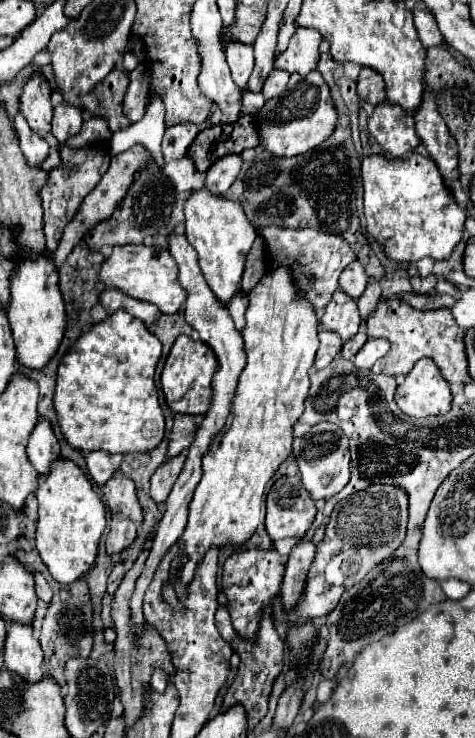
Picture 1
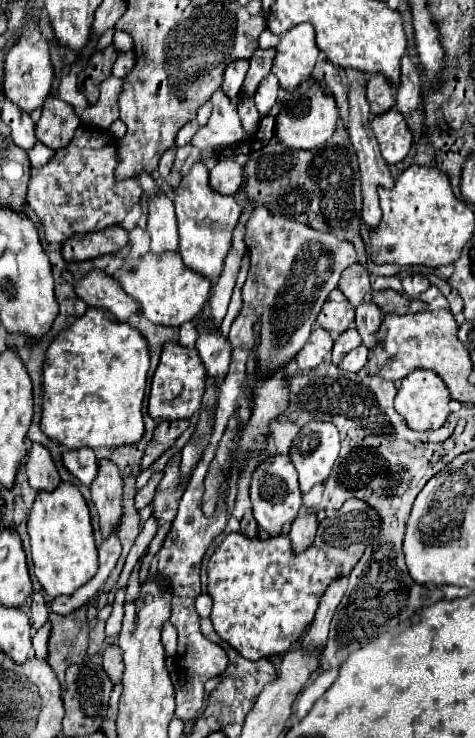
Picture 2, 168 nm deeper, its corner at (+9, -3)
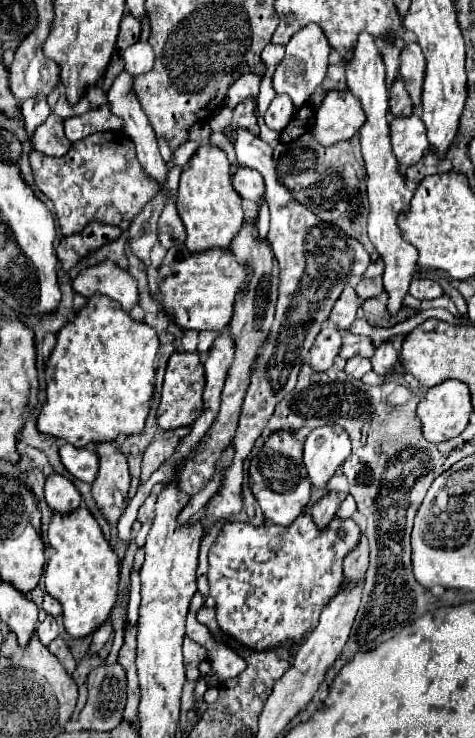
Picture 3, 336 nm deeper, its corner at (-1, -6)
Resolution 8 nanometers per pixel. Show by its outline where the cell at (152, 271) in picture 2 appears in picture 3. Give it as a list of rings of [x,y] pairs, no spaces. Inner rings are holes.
[[[175,246],[167,252],[163,266],[159,268],[159,288],[161,288],[161,304],[165,312],[185,330],[225,330],[233,316],[235,298],[239,292],[249,288],[251,264],[243,264],[235,260],[233,252],[199,252],[199,256],[191,256],[187,248]]]

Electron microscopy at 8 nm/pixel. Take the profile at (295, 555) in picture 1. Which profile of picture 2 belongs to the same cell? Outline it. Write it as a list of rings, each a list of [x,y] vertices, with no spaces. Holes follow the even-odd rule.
[[[299,515],[293,523],[291,523],[291,531],[289,531],[289,539],[291,539],[291,549],[293,553],[303,553],[315,537],[317,531],[317,519],[315,515]]]

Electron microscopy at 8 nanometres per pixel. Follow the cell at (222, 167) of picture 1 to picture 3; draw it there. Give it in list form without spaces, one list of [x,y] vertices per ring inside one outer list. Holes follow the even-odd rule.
[[[239,168],[233,174],[233,188],[239,192],[241,198],[251,200],[251,202],[257,202],[259,196],[265,194],[263,176],[259,176],[259,172],[251,168]]]

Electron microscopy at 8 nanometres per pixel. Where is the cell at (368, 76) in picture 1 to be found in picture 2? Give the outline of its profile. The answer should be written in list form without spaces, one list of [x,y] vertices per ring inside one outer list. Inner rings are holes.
[[[371,75],[367,81],[367,101],[373,115],[389,111],[395,103],[395,89],[383,75]]]

